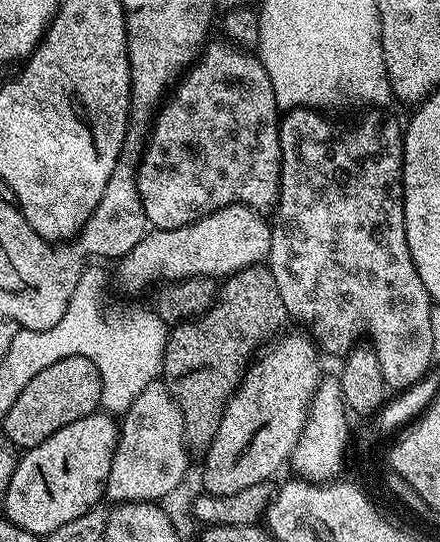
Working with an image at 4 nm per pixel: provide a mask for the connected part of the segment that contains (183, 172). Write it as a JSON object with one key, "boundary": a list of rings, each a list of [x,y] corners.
{"boundary":[[[225,38],[217,39],[211,39],[203,47],[198,59],[186,68],[184,75],[173,85],[172,91],[165,97],[161,107],[157,109],[156,115],[153,117],[153,120],[155,119],[154,129],[151,130],[150,141],[146,144],[146,153],[143,156],[141,153],[140,159],[137,161],[136,186],[140,194],[140,202],[144,206],[147,225],[151,229],[188,226],[224,206],[232,206],[233,204],[247,204],[249,208],[270,210],[278,202],[280,170],[282,169],[280,134],[278,133],[280,109],[276,102],[276,94],[272,94],[272,82],[268,82],[268,70],[264,70],[264,66],[259,62],[253,51],[239,48],[238,45],[231,44]]]}

